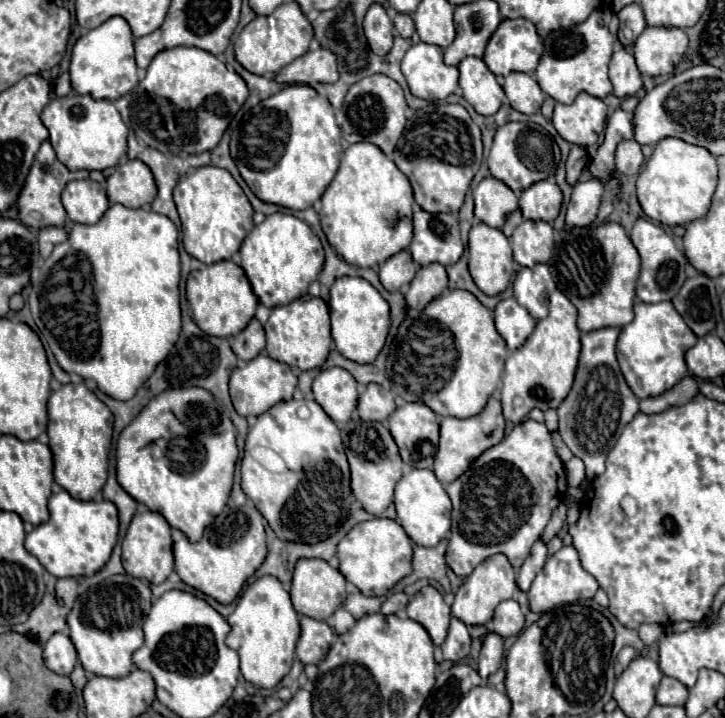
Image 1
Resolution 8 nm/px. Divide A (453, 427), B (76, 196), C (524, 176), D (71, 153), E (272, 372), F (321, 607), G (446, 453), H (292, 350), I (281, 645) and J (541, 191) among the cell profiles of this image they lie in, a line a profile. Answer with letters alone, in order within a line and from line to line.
A G
B
C
D
E
F
H
I
J

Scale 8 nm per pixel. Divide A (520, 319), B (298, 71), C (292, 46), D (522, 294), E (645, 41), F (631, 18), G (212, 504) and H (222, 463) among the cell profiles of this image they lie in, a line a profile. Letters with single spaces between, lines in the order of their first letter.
A
B
C
D
E
F
G H

